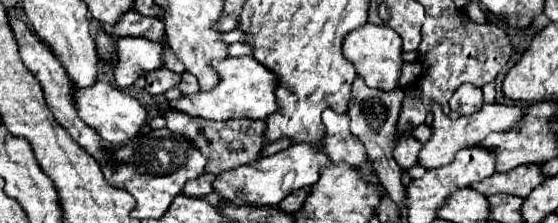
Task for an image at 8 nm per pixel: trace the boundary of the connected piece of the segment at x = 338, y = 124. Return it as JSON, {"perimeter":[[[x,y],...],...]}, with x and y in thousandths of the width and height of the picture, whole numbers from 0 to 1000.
{"perimeter":[[[581,493],[577,547],[584,565],[584,655],[581,682],[599,735],[616,726],[642,753],[656,726],[656,664],[624,574],[624,511],[602,511],[599,493]]]}

